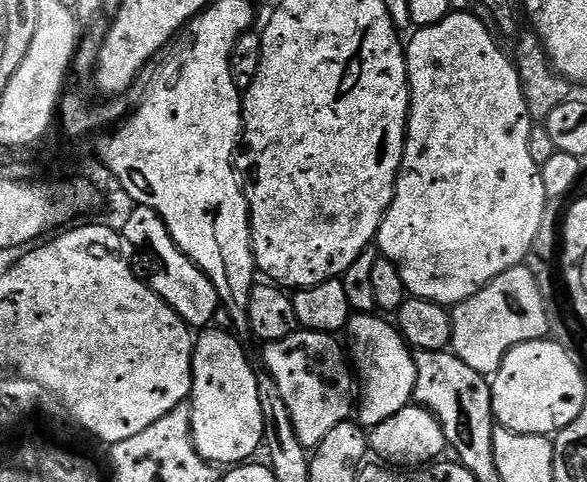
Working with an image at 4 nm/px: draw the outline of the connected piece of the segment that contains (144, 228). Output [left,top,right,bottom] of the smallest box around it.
[120,206,220,329]

